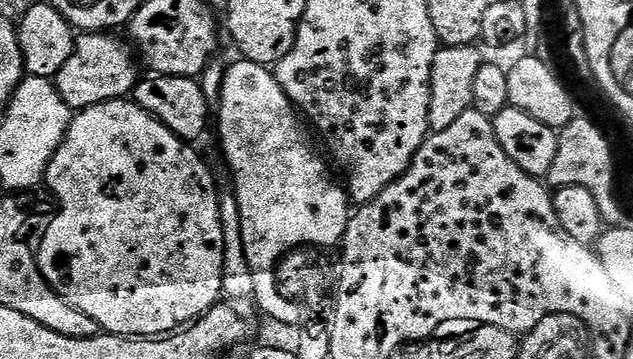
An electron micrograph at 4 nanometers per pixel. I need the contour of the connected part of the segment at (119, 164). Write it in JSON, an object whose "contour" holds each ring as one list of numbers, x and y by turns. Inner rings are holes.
{"contour":[[131,98,111,99,85,111,77,111,72,116,66,137,54,153,48,166,46,187,56,194,60,202,60,212,48,223,40,247,36,251,36,261,46,281,74,309,86,313,100,327,101,332,129,337,164,337,205,315,211,307,221,302,224,289,224,242,222,241,222,221,220,220,220,192,218,182,212,176,204,159,195,151,195,146,180,139,162,121,150,117]]}

